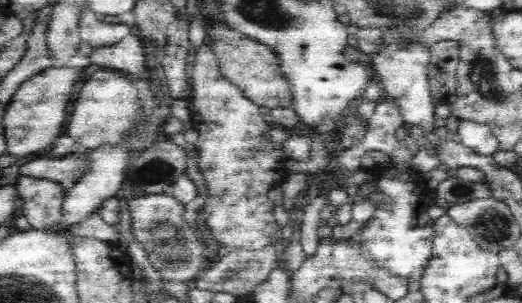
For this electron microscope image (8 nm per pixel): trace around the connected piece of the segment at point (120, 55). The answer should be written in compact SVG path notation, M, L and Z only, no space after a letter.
M126 36L112 46L94 48L90 54L90 62L104 66L106 70L118 70L120 74L128 72L132 76L144 74L144 46L142 40L136 36Z

